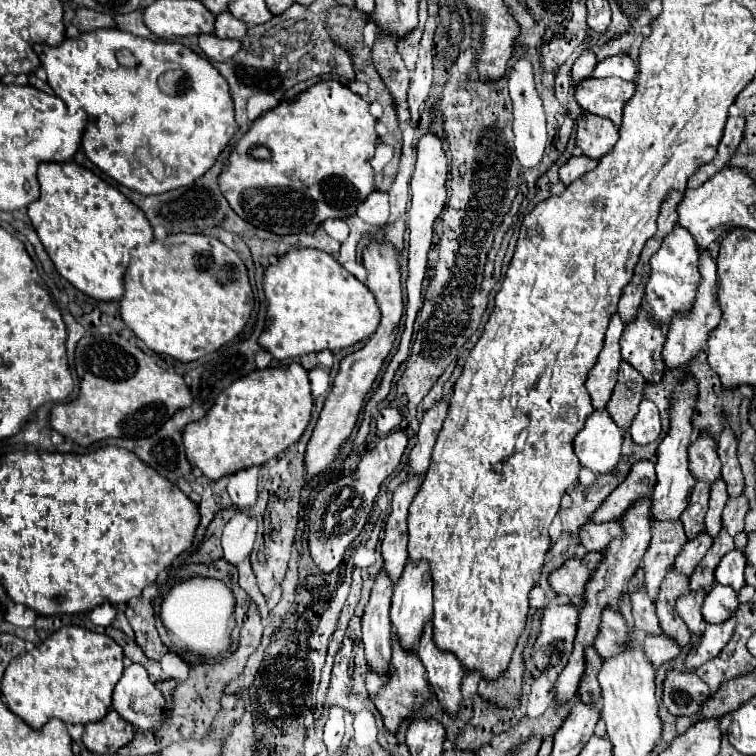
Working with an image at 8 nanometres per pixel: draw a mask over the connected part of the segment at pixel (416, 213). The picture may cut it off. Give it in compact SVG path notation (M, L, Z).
M429 129L417 143L417 163L415 163L415 173L413 173L413 179L409 183L409 189L411 189L411 209L409 209L409 219L407 219L407 227L409 227L409 277L407 277L407 309L405 309L405 329L401 335L399 343L399 349L397 353L391 357L385 373L383 373L383 379L381 379L381 385L379 389L369 397L367 401L367 409L365 409L365 419L361 421L361 427L357 431L357 437L355 437L355 445L361 445L367 435L369 435L369 425L371 425L371 409L375 409L387 395L389 395L389 389L391 389L391 381L393 381L393 375L397 371L397 367L409 357L409 349L411 349L412 335L414 332L414 323L417 319L417 313L423 305L421 301L421 285L423 285L423 279L425 279L425 271L427 271L427 253L433 245L433 223L435 219L439 217L445 201L447 201L447 187L445 187L445 181L447 181L447 175L449 175L449 165L447 165L447 157L445 157L445 151L443 151L443 143L441 139L435 135L433 129Z

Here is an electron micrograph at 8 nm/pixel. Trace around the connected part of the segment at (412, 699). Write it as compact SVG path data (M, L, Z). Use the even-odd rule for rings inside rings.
M393 643L393 657L391 657L387 679L389 681L383 683L383 677L369 673L367 675L367 691L369 691L369 699L373 701L373 705L377 707L377 711L383 717L385 729L389 733L395 733L405 719L415 717L419 713L419 707L429 701L431 689L429 689L427 677L425 677L425 667L421 665L419 657L405 655L405 651L401 651L401 647L397 647L397 643Z

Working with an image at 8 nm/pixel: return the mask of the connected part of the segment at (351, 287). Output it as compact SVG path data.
M295 249L285 253L277 265L265 269L263 291L271 321L259 337L259 345L275 359L351 347L369 339L381 321L373 293L333 255L319 249Z

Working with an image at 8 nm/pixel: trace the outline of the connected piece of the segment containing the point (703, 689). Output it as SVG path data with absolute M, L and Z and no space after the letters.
M671 671L663 685L663 705L677 717L697 717L709 695L709 687L695 673Z

